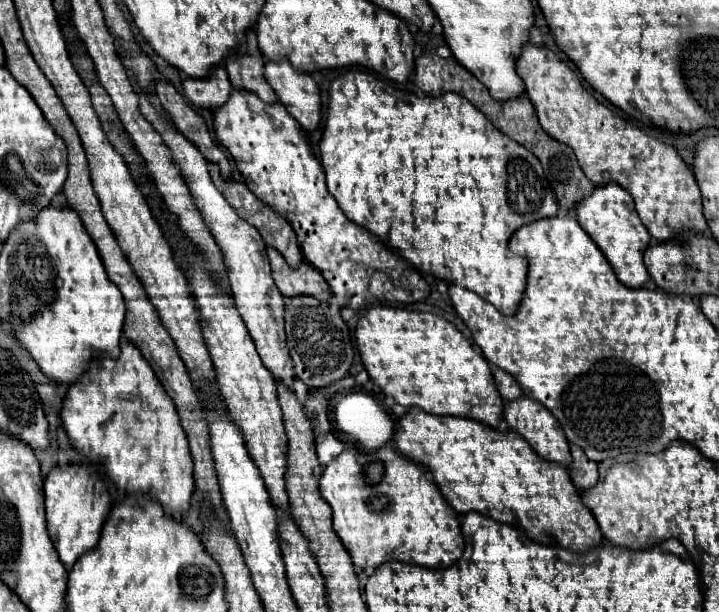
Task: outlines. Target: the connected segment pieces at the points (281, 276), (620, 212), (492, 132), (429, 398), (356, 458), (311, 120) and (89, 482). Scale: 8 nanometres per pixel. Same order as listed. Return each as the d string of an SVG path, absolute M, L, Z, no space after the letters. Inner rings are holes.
M267 248L267 256L271 262L273 280L283 296L305 294L305 296L315 296L321 302L327 302L331 298L329 284L323 280L319 272L315 272L315 268L311 268L311 264L303 262L297 270L293 270L275 248Z
M607 184L603 188L597 186L593 194L579 204L577 220L581 228L591 236L591 240L599 246L599 250L605 254L621 284L625 284L627 288L641 288L649 282L649 272L643 264L643 252L651 244L651 236L635 212L631 194L627 194L617 184Z
M347 70L343 76L339 76L331 84L329 96L331 96L331 100L329 100L329 110L327 110L327 120L325 120L323 138L319 142L319 150L321 150L321 164L327 174L327 188L333 194L333 198L337 200L343 214L349 220L353 220L355 224L359 224L361 228L365 228L367 232L375 234L389 250L393 250L399 258L409 262L419 274L423 274L423 276L431 274L439 280L445 280L447 284L463 286L463 288L479 294L483 300L491 302L501 314L515 316L515 312L523 300L523 292L525 292L525 284L527 284L527 258L517 256L509 250L509 246L507 246L509 238L521 226L531 224L541 218L553 218L553 216L557 216L557 210L559 210L555 194L549 188L549 184L543 176L541 162L535 158L535 154L531 150L523 148L521 144L513 142L511 138L503 136L499 130L493 128L493 124L473 104L469 104L467 100L461 100L461 96L451 94L451 92L447 92L441 98L415 96L415 94L397 90L389 82L377 80L368 71Z
M371 306L357 324L357 346L371 380L397 404L405 408L421 408L429 414L461 416L481 420L489 428L497 428L503 418L503 400L495 388L489 362L475 352L473 344L445 318L427 312L409 312L389 306Z
M385 446L377 452L361 452L357 448L345 448L341 456L337 456L329 466L325 466L323 476L319 480L321 496L333 508L333 528L337 536L343 540L347 552L353 558L355 566L361 568L377 568L377 564L399 560L423 568L449 568L463 556L463 534L461 534L461 520L459 514L443 500L437 484L427 478L427 474L415 462L401 456L395 448ZM373 462L383 464L383 478L381 482L373 484L365 476L365 468Z
M281 60L265 64L265 78L275 90L279 102L287 108L287 112L301 124L307 134L319 128L321 96L311 76L293 70L287 60Z
M69 464L65 468L55 466L45 478L45 508L47 508L47 528L53 540L53 546L59 554L59 560L65 566L73 566L75 560L91 550L101 536L101 526L109 514L111 496L109 488L103 482L105 478L93 472L89 466Z

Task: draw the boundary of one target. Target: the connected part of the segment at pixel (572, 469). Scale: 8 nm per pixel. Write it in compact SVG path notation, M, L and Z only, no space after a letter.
M571 446L571 456L573 456L573 464L569 466L569 474L573 484L577 486L577 490L587 490L593 488L595 482L599 480L599 472L597 472L597 464L591 462L585 452L577 446Z

